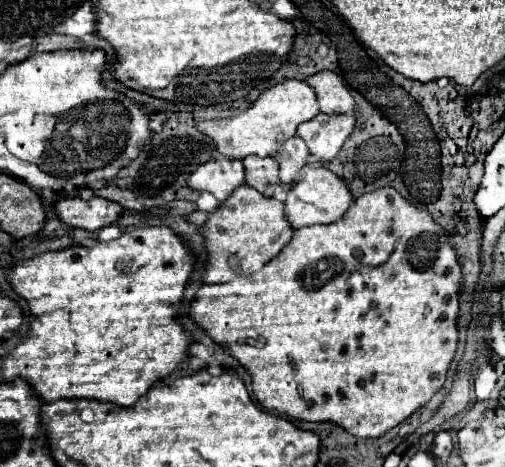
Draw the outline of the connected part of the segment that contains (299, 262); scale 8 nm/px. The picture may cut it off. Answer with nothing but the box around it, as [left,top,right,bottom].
[188,188,462,438]

